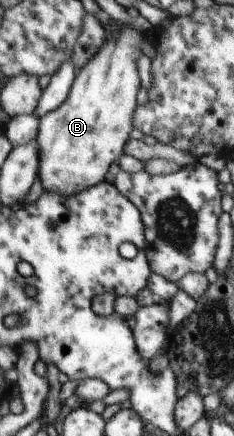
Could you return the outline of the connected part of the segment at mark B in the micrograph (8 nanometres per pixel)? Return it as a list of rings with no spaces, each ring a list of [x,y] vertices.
[[[122,23],[116,36],[108,35],[98,53],[77,72],[66,101],[39,119],[36,146],[39,151],[38,177],[44,192],[70,197],[105,181],[110,165],[121,158],[130,139],[133,113],[141,79],[137,57],[145,33]]]

